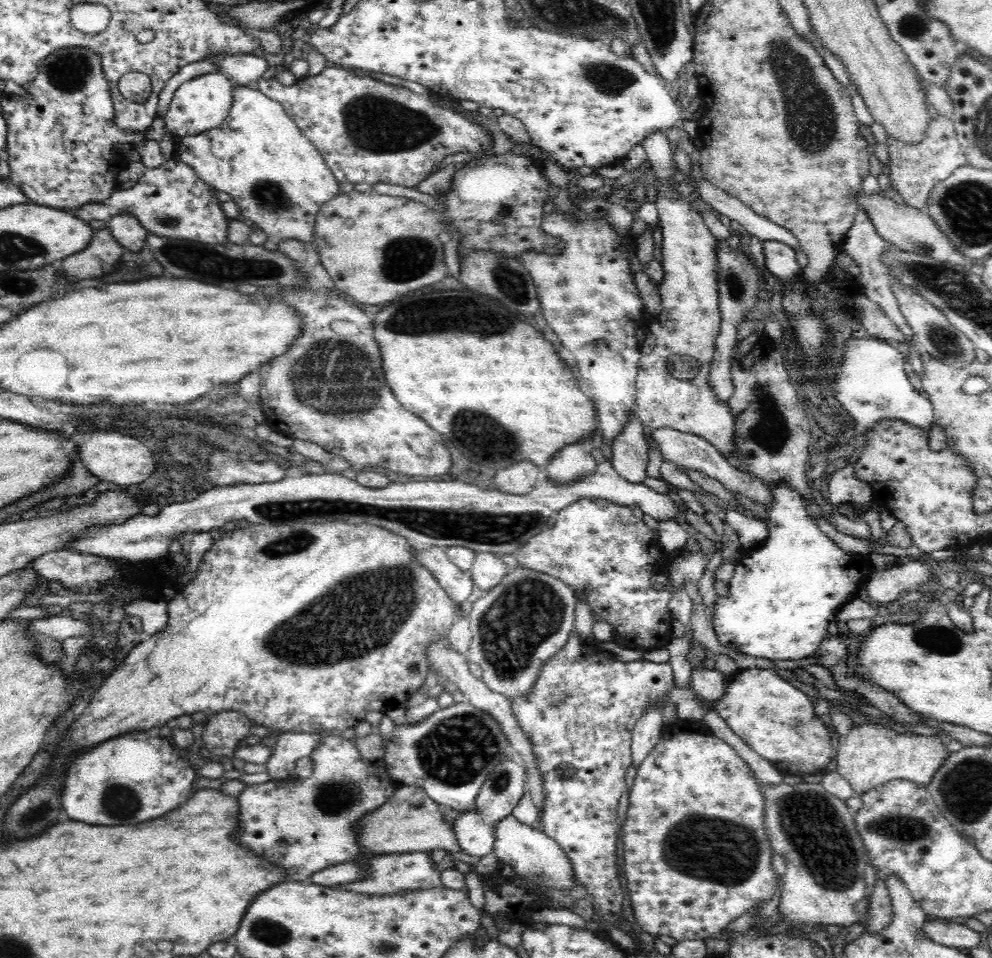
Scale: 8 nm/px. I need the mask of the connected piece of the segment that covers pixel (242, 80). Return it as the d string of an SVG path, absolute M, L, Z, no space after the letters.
M212 54L210 59L217 68L232 76L239 86L262 83L262 76L268 70L268 62L256 54Z

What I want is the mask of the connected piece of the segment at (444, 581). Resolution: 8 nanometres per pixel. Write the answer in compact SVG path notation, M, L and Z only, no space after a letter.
M414 547L413 556L417 558L420 565L432 573L450 600L459 605L476 596L477 588L471 575L468 572L462 572L450 561L446 548L433 547L427 550Z

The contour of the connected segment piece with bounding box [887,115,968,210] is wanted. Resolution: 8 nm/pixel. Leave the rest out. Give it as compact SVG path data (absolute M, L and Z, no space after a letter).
M944 115L932 118L924 133L924 140L911 146L892 137L888 138L889 166L887 174L892 194L908 206L925 210L932 187L946 180L956 168L966 166L968 159L957 140L953 120Z

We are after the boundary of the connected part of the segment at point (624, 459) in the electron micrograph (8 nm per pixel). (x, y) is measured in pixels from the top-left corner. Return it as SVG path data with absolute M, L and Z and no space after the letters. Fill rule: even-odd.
M636 409L612 442L613 467L632 483L642 483L648 474L648 445Z

